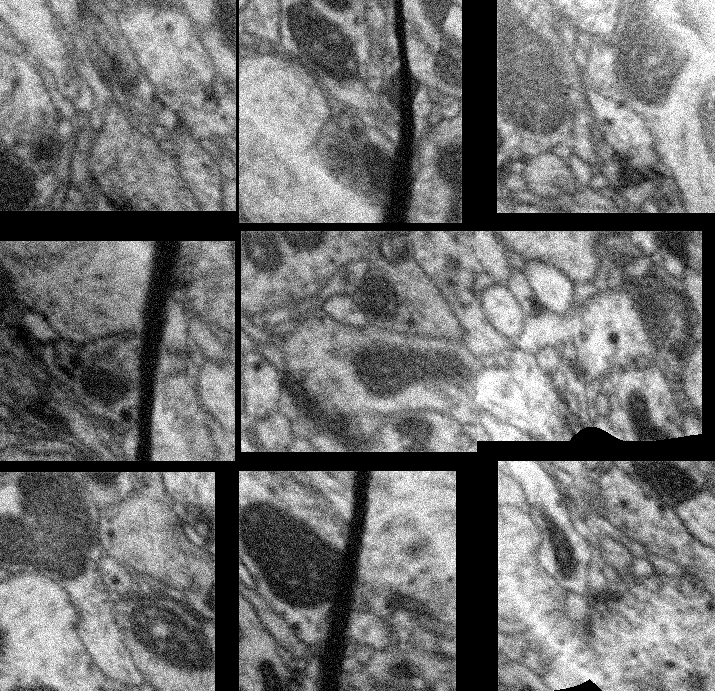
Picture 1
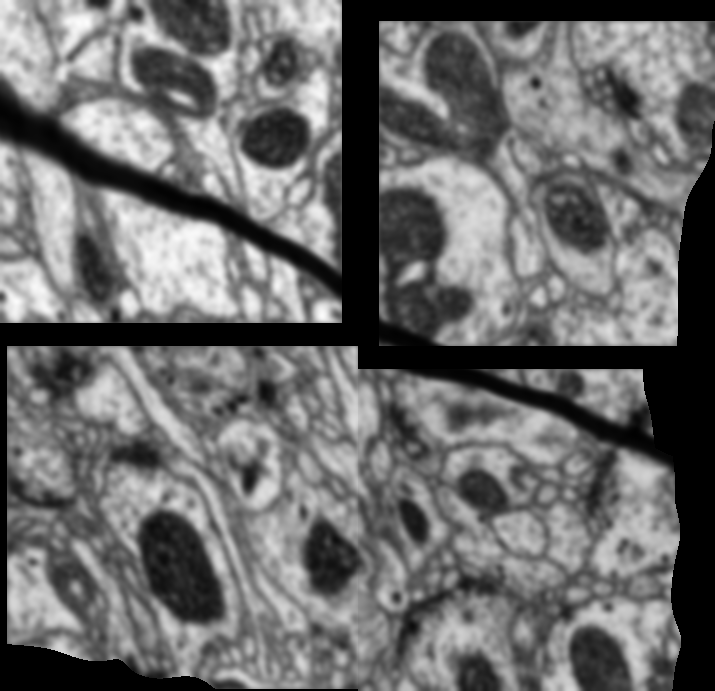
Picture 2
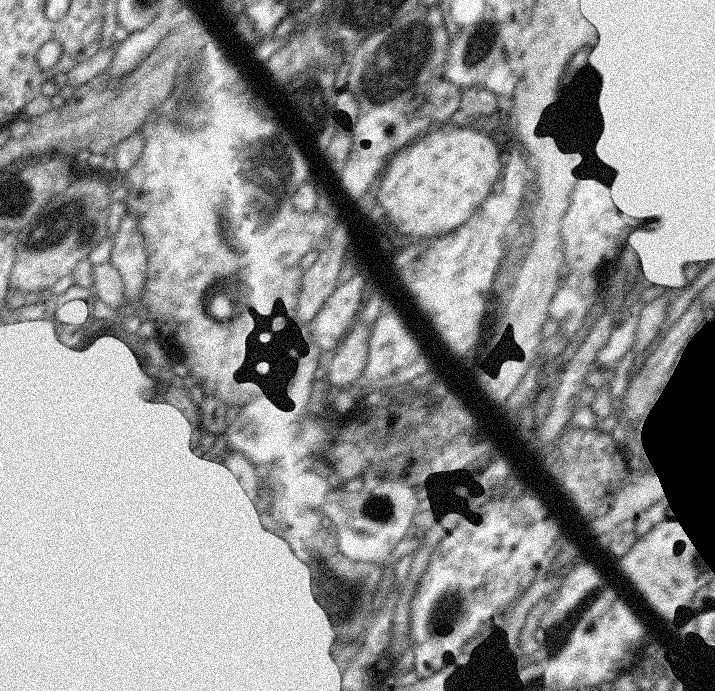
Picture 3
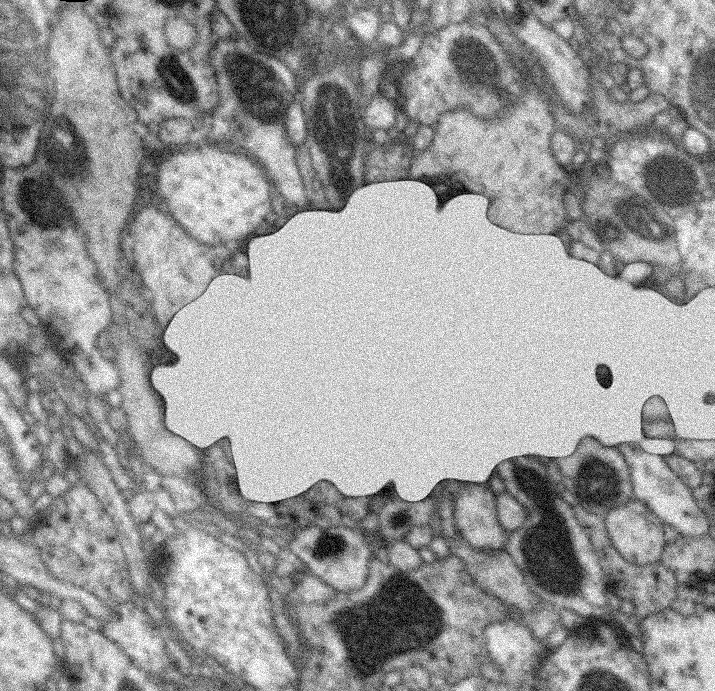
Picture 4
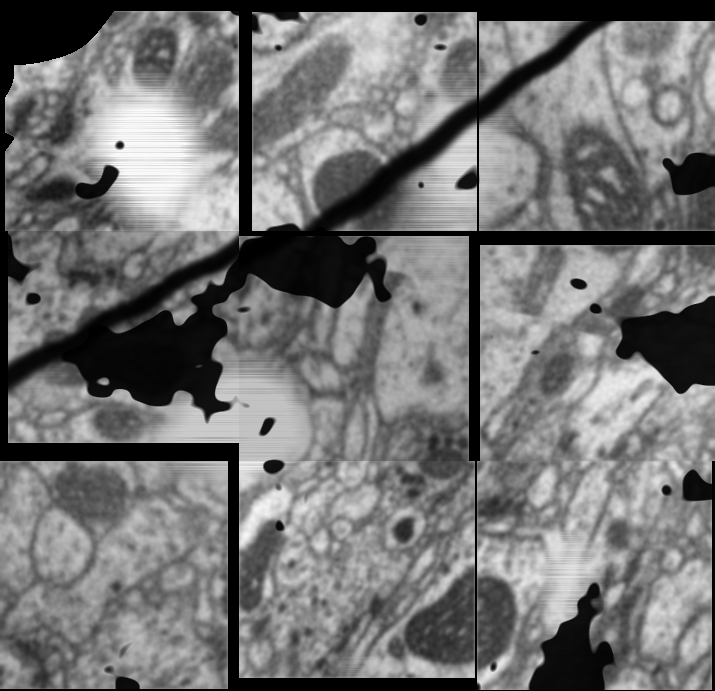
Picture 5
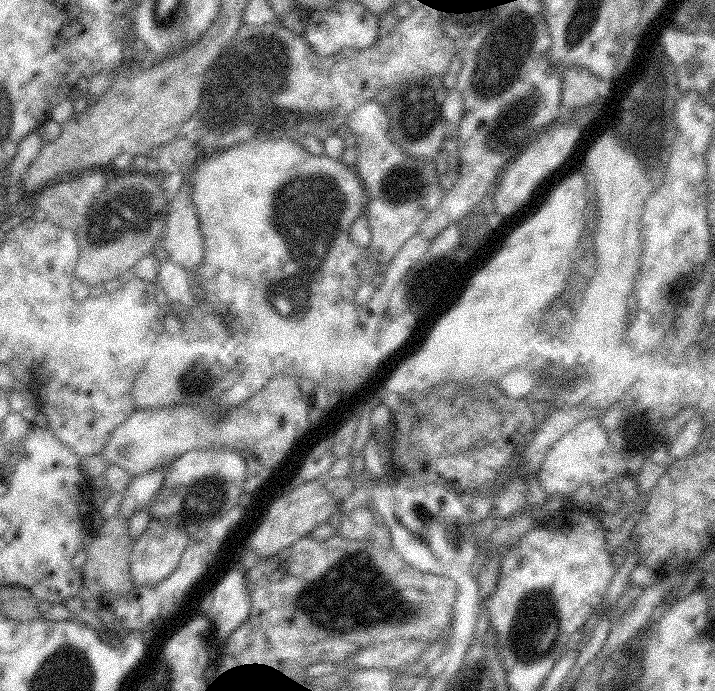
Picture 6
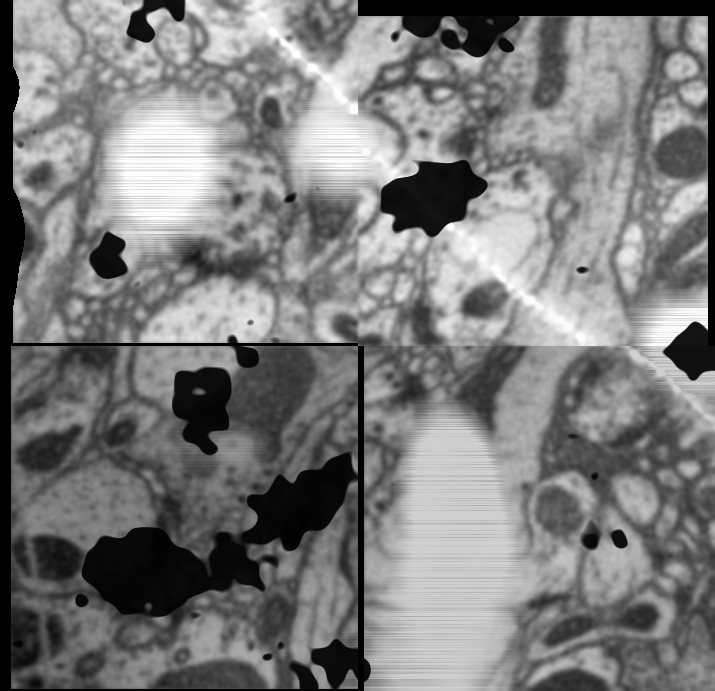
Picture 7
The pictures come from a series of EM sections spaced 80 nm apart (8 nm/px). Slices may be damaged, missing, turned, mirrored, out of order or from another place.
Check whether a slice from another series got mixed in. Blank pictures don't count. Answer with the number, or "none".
7

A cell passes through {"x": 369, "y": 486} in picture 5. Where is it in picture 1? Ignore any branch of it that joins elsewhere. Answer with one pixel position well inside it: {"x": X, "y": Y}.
{"x": 502, "y": 491}

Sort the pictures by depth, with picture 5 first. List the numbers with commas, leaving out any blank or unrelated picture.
5, 1, 2, 6, 3, 4

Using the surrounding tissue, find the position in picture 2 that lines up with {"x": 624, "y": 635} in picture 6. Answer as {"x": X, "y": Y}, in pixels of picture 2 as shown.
{"x": 82, "y": 555}

